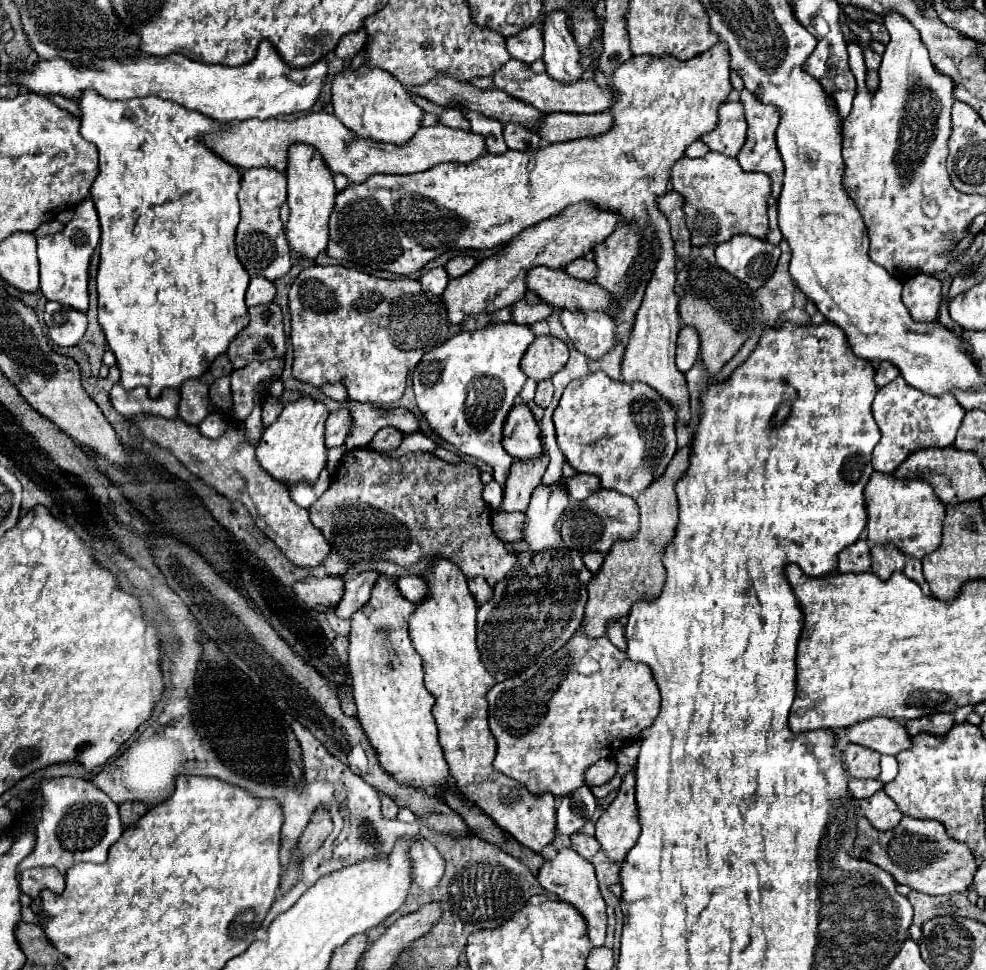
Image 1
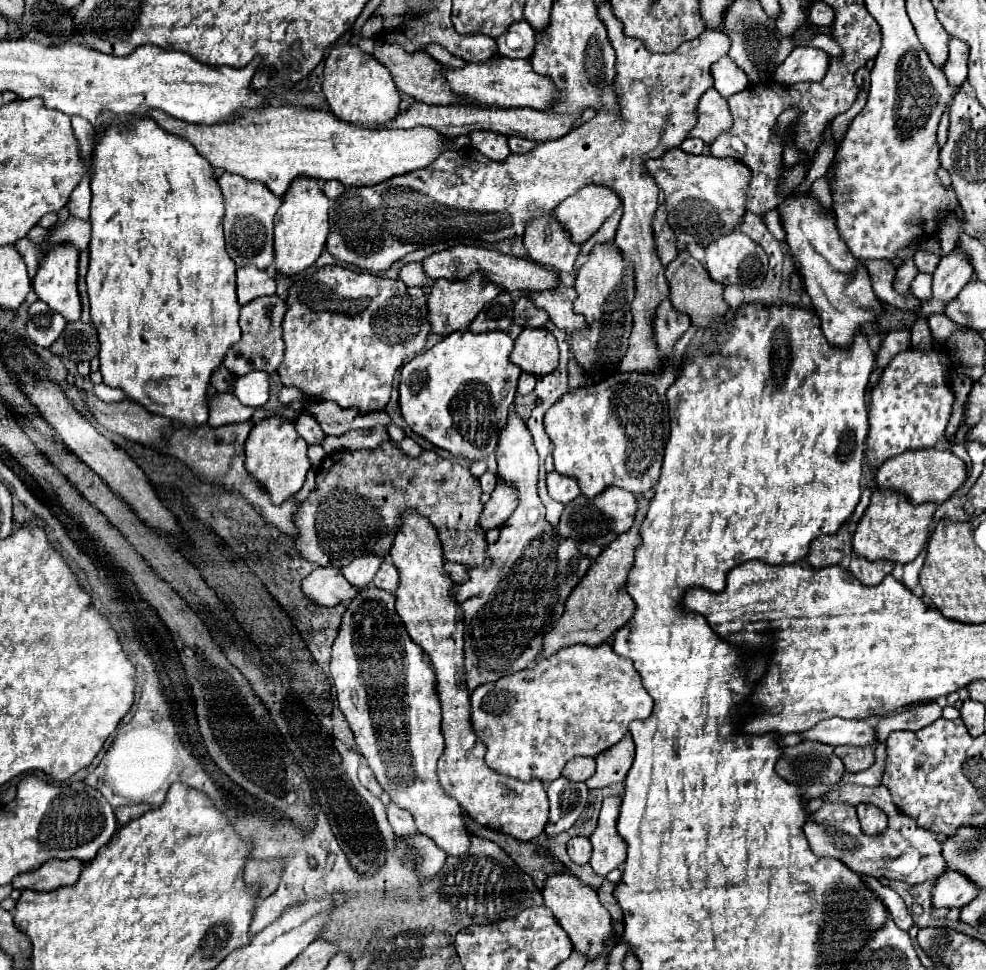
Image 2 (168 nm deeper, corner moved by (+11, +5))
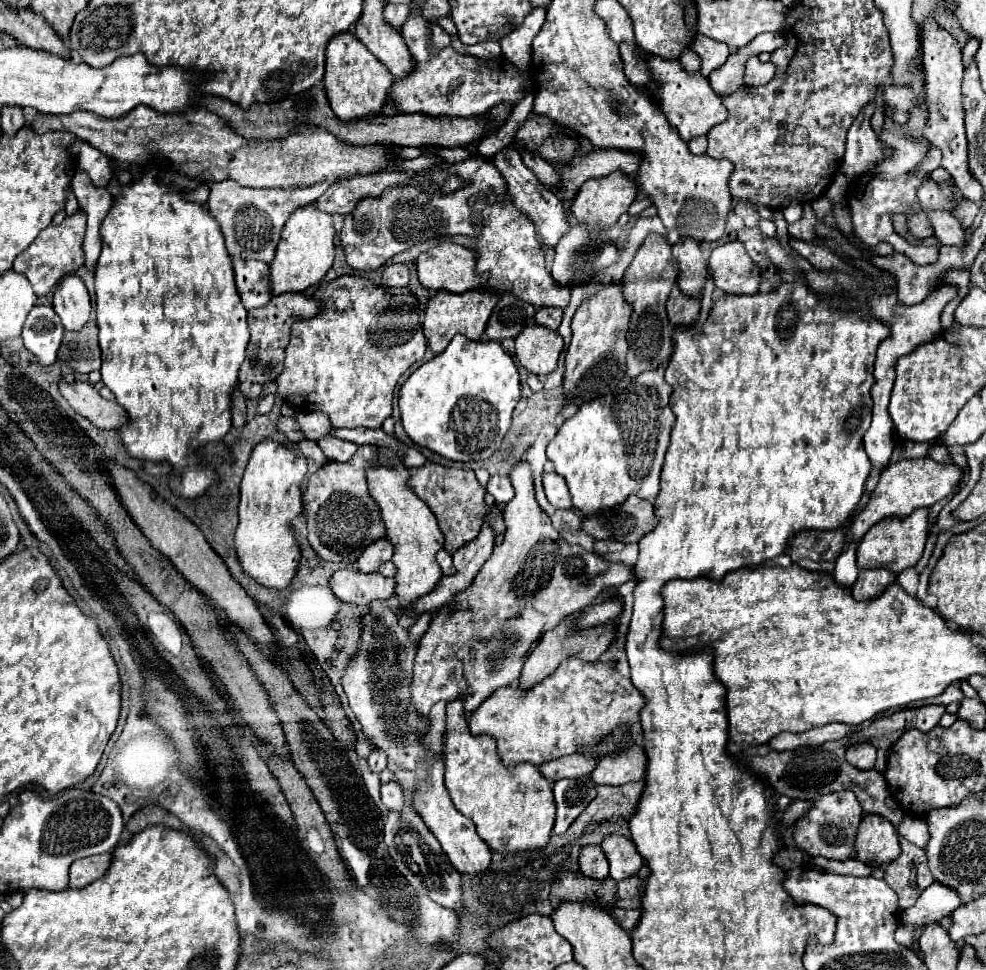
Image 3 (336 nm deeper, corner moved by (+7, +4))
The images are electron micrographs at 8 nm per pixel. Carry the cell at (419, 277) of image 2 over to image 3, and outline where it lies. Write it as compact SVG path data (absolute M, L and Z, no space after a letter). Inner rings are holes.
M389 264L381 270L381 286L405 288L409 284L409 270L405 264Z

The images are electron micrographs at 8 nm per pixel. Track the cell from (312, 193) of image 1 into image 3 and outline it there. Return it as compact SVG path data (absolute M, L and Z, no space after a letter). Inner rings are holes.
M313 204L299 208L285 224L273 262L269 264L269 288L273 296L285 292L303 292L319 284L333 264L335 230L331 214L319 212Z

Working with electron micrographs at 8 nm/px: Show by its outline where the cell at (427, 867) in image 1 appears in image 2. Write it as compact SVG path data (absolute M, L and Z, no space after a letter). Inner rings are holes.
M395 803L387 805L387 817L389 817L389 823L391 823L399 841L405 841L419 833L415 827L415 821L413 821L413 815L409 815L409 811L399 809Z

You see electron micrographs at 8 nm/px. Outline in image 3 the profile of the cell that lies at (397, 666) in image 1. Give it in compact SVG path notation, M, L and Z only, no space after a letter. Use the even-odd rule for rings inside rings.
M387 600L371 602L363 618L367 624L361 628L359 652L341 680L349 698L349 706L361 722L367 740L375 748L387 752L393 778L405 788L417 786L413 792L413 806L425 820L427 828L441 842L441 848L447 854L451 866L467 876L483 874L489 870L491 850L477 836L475 824L457 812L457 808L453 808L449 792L443 784L443 758L433 756L417 738L417 732L427 728L425 720L409 704L409 686L413 678L413 658L417 644L409 640L407 630L399 624Z

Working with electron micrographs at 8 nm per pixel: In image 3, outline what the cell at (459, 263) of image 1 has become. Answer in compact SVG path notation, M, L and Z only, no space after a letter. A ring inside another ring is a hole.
M443 242L421 252L415 260L419 284L427 290L449 290L461 294L481 288L481 278L475 276L475 252L459 244Z

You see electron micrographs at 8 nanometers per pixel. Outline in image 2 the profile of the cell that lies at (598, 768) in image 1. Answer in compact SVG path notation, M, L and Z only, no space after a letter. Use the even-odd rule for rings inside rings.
M575 757L565 765L563 777L573 779L573 781L587 781L593 775L593 771L595 771L593 757Z

